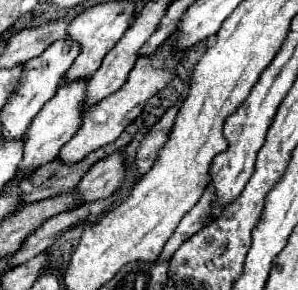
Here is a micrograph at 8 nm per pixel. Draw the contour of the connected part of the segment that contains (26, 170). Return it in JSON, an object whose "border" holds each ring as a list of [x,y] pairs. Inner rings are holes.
{"border":[[[79,80],[79,84],[63,84],[59,86],[57,94],[53,96],[51,102],[47,102],[39,116],[29,124],[27,132],[23,134],[23,160],[19,162],[19,170],[23,174],[31,174],[37,168],[45,166],[47,162],[53,162],[61,150],[63,144],[67,144],[73,134],[81,126],[81,102],[83,102],[83,92],[85,92],[85,80]]]}

